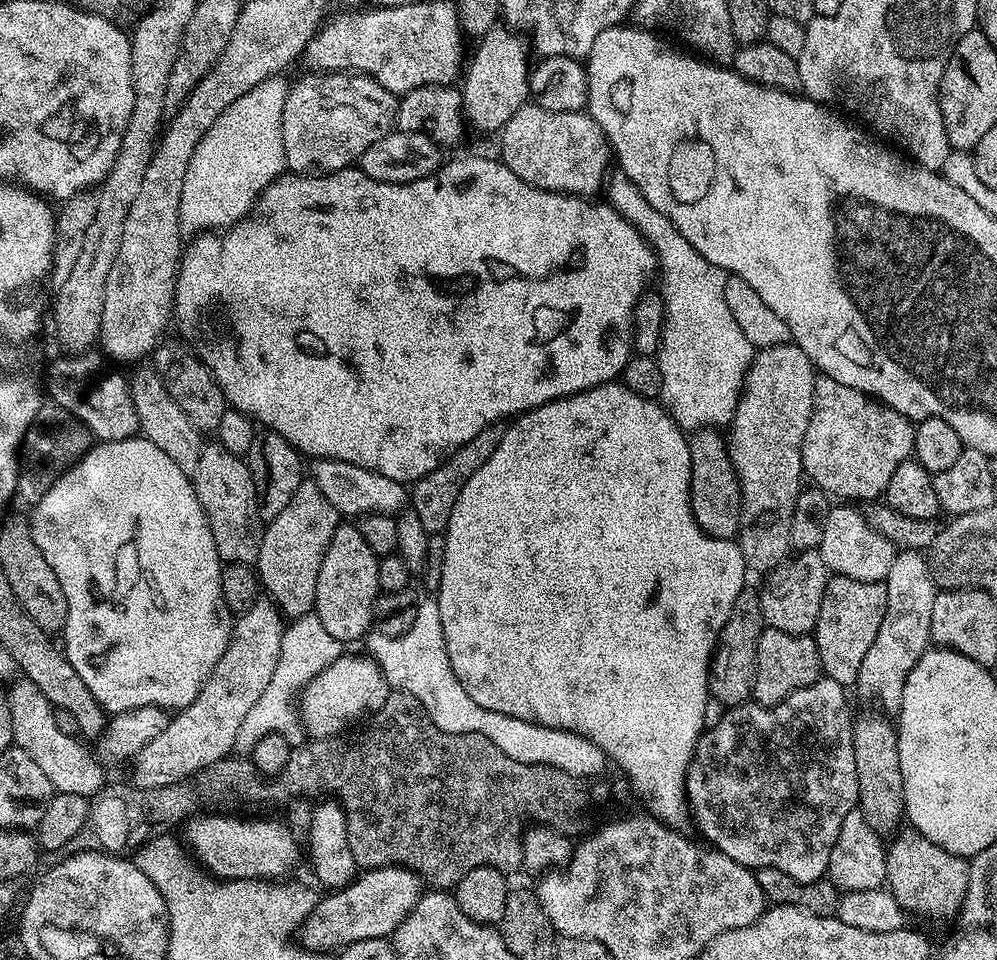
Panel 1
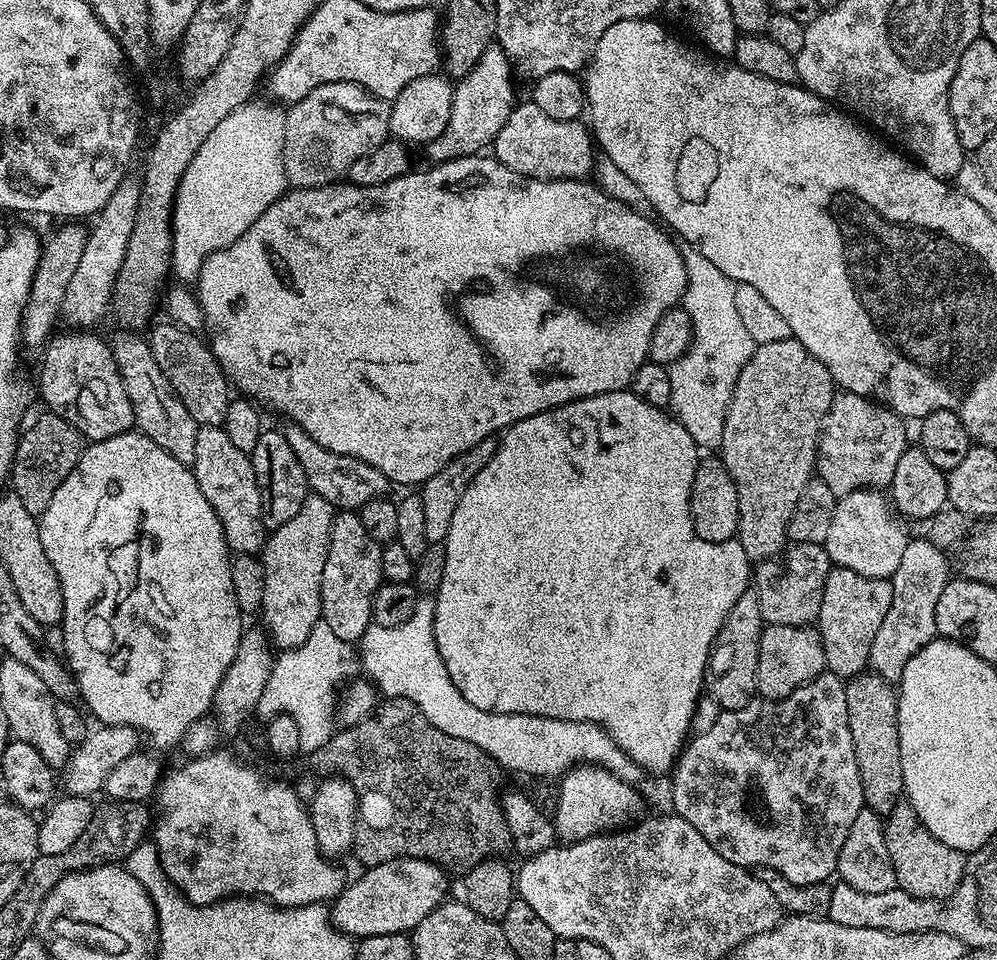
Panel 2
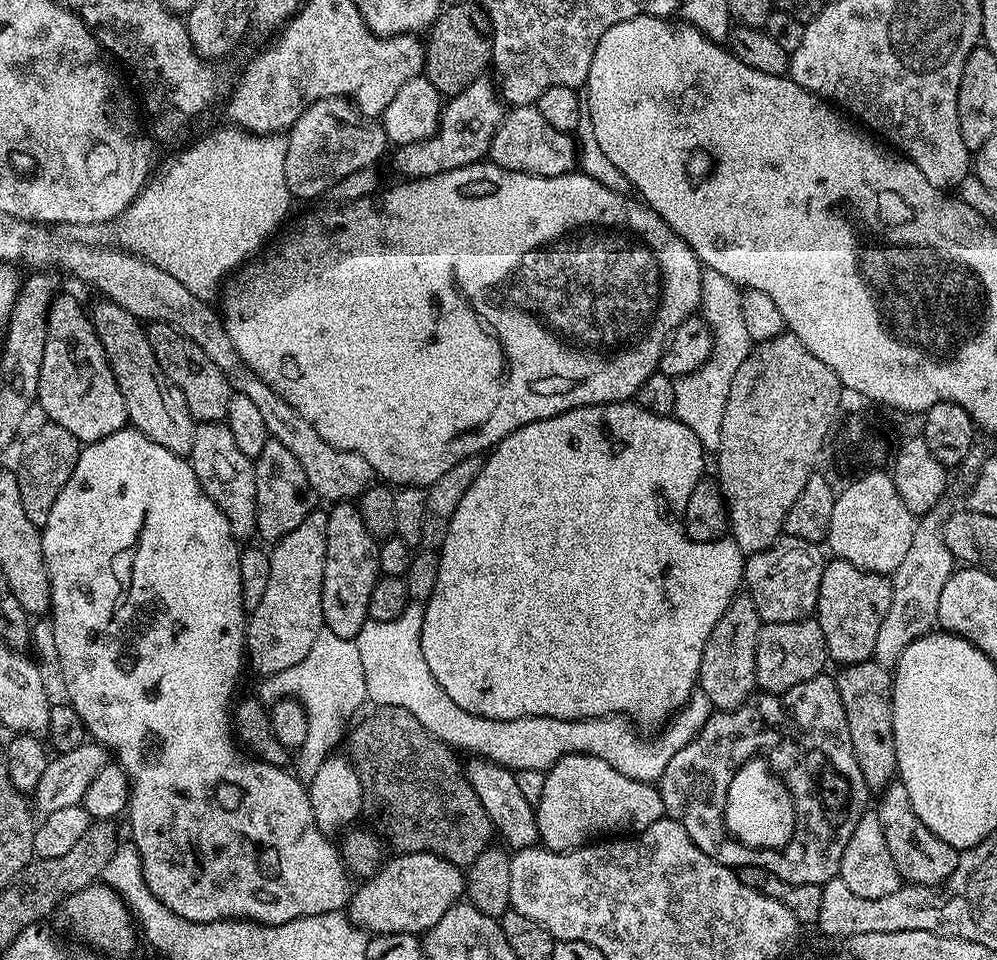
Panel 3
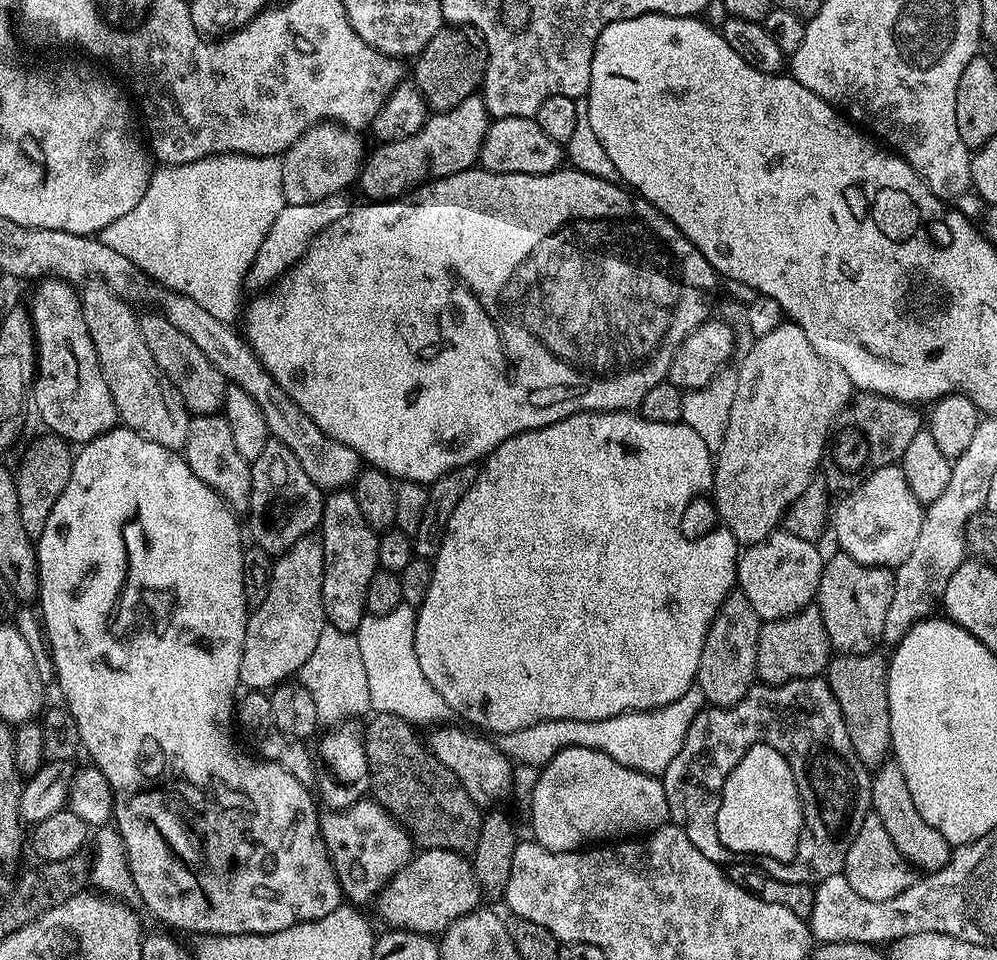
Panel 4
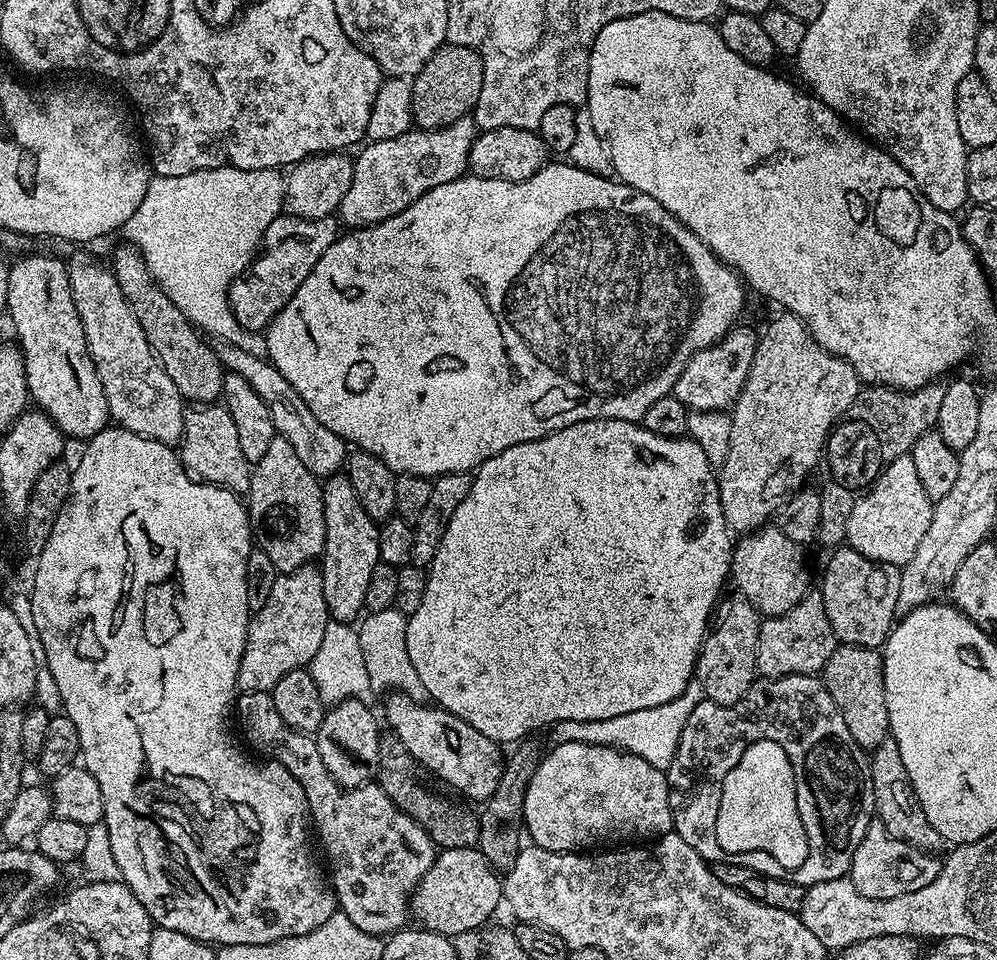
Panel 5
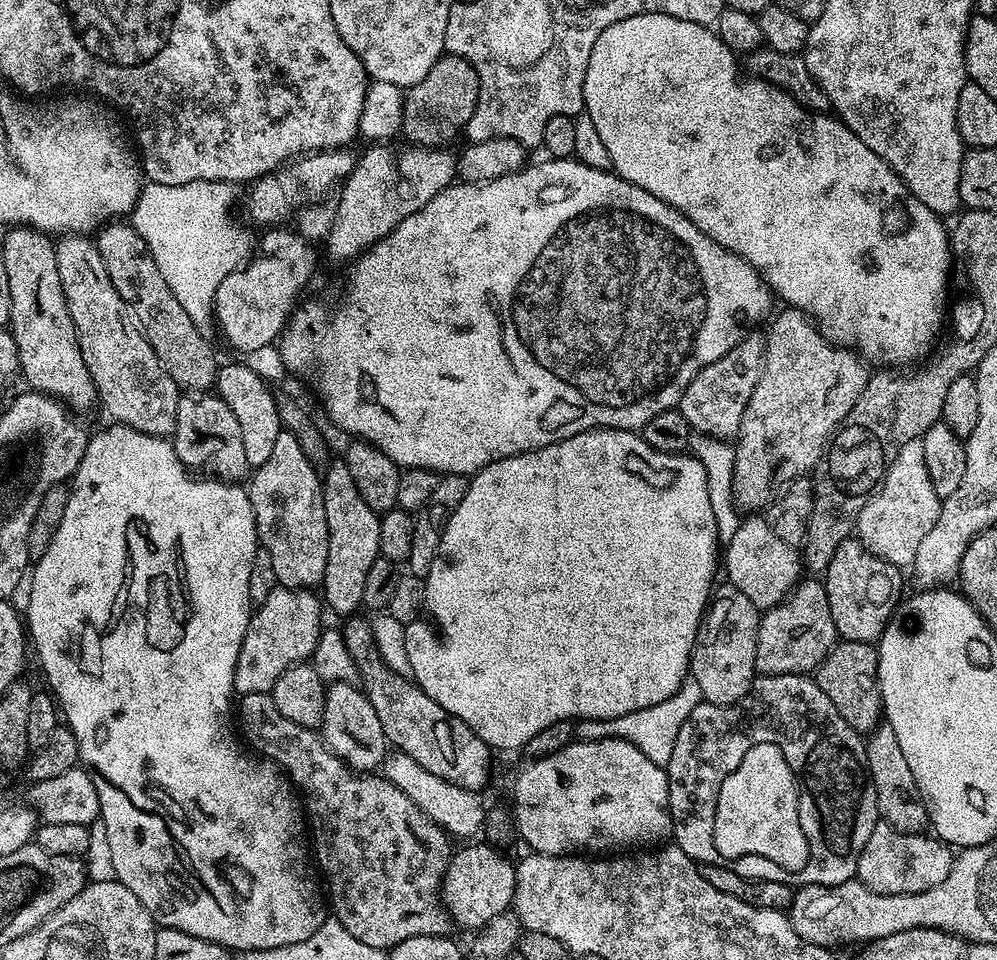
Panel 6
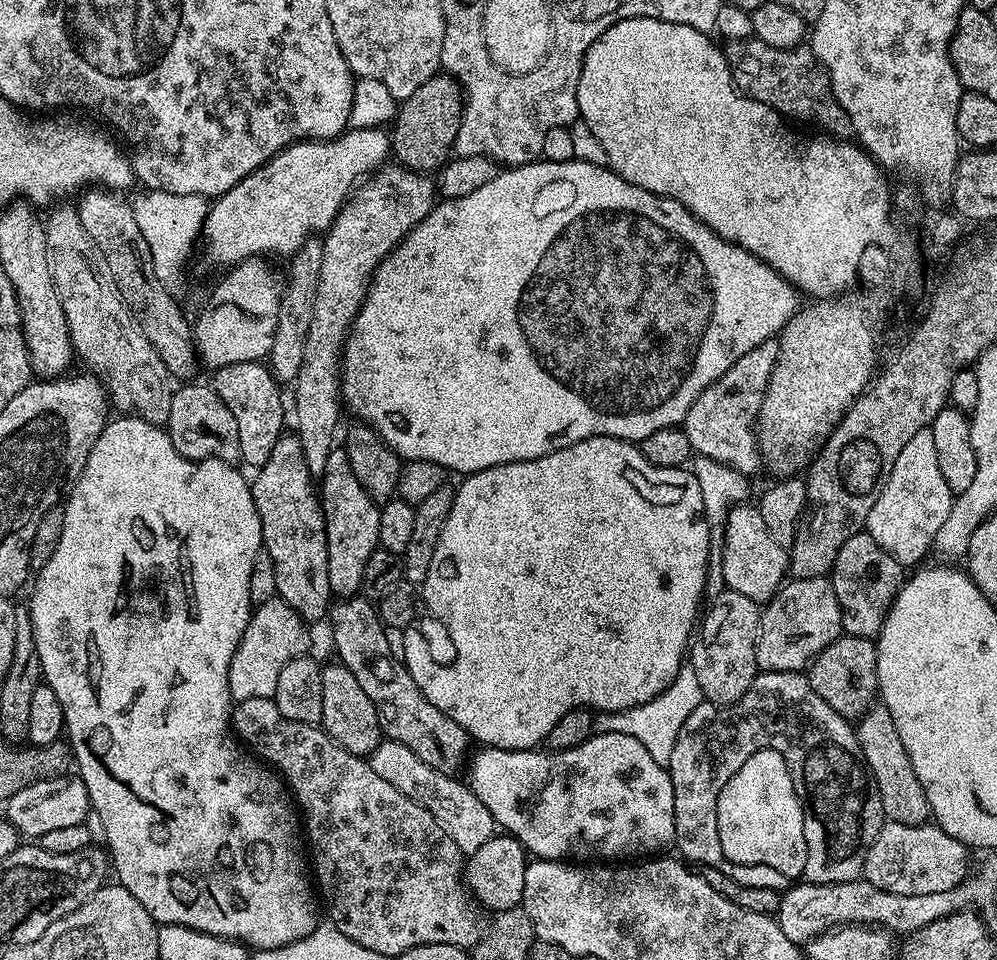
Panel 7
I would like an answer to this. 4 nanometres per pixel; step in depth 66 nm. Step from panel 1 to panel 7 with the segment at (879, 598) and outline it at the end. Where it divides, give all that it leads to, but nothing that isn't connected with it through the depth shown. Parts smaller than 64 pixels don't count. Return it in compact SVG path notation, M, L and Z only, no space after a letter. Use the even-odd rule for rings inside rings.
M865 530L854 534L854 538L849 538L842 545L842 550L838 550L838 558L832 567L830 579L834 586L834 594L838 598L838 606L842 610L844 632L850 636L876 638L882 630L884 619L892 609L892 603L900 593L906 572Z

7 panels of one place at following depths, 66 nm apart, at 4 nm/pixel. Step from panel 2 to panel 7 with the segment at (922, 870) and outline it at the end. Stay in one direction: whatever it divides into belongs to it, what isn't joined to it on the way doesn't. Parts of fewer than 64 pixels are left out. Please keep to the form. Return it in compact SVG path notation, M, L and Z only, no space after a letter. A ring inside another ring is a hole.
M883 702L873 703L872 707L860 717L855 729L860 748L864 751L868 771L878 786L885 817L894 822L902 822L906 826L929 823L930 813L926 794L922 790L922 782L918 782L918 774L914 774L910 754L906 754L906 746L902 746L902 738L898 738L898 726L894 726L890 710L886 710Z

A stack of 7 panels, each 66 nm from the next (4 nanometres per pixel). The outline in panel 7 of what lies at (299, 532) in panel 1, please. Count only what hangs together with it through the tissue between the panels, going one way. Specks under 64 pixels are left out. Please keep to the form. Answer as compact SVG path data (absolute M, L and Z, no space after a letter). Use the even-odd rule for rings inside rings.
M274 598L270 602L255 605L246 630L234 650L234 658L230 662L228 689L233 701L275 697L278 678L286 662L309 651L308 628L306 621L282 599Z

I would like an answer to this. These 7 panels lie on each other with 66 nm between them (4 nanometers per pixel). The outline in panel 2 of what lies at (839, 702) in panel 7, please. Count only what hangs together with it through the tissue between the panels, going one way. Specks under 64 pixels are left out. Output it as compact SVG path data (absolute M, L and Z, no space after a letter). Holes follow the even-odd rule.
M875 674L851 677L845 683L846 710L850 722L850 738L854 742L854 758L858 762L858 778L862 778L864 803L881 818L887 817L904 796L902 750L898 742L898 692L893 681Z

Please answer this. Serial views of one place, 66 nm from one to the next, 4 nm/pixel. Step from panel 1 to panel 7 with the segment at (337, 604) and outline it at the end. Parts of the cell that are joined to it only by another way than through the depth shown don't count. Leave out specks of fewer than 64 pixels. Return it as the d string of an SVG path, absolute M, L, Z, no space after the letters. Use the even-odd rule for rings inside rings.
M342 446L333 447L330 458L326 458L326 470L318 477L318 495L320 509L324 511L330 590L336 598L357 595L362 586L362 570L366 570L370 554L376 552L380 543L380 504L362 490L362 482L358 482L354 466L350 466L350 458Z

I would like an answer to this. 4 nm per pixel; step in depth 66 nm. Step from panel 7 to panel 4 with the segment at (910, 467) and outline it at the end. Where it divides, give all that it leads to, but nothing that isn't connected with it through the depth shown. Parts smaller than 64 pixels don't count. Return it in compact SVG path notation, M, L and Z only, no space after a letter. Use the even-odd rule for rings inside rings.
M899 463L887 464L874 470L864 478L859 488L847 493L841 500L844 501L837 508L835 505L834 515L830 520L831 531L836 531L836 540L840 543L839 551L854 558L854 562L893 570L906 562L906 558L910 558L910 550L914 550L914 542L918 542L918 534L922 531L925 505L914 496L914 490L910 490L910 482L906 482L906 474L900 469Z

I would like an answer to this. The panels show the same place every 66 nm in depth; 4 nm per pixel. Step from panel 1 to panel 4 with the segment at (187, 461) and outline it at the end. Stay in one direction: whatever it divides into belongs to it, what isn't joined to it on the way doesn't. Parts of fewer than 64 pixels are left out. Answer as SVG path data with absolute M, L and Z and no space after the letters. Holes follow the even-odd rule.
M88 282L83 285L80 292L80 309L82 318L86 318L86 330L90 330L90 338L94 342L94 350L98 354L102 374L106 378L106 386L110 386L119 423L150 442L158 442L158 446L166 446L172 452L183 450L190 430L190 413L182 402L182 394L178 394L170 378L166 378L166 374L158 366L154 354L150 354L150 346L146 346L146 338L142 338L140 316L132 313L135 312L133 305L118 294L114 294L110 286L99 282Z

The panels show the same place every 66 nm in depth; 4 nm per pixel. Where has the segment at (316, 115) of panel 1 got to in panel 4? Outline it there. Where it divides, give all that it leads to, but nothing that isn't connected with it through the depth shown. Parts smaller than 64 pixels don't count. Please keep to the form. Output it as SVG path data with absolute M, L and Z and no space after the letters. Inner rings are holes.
M321 122L308 128L301 139L281 157L282 190L285 203L312 205L330 194L347 191L359 179L366 147L357 131L335 122Z

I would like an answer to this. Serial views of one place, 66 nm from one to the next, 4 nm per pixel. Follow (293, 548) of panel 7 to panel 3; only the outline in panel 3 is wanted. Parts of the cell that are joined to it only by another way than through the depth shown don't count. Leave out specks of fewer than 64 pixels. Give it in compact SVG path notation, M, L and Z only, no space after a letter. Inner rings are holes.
M271 438L262 446L262 454L254 457L256 465L256 531L259 539L275 542L281 540L298 522L302 522L317 507L318 497L306 482L306 473L298 466L298 458Z

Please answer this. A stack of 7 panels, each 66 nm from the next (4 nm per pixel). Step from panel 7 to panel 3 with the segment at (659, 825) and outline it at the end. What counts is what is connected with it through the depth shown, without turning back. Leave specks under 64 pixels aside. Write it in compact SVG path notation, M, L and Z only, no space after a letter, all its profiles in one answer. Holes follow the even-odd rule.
M586 754L564 756L554 767L547 769L544 778L540 801L537 799L534 804L536 831L539 843L552 852L583 848L597 838L638 834L666 816L656 784L634 782L634 778L618 774L618 770L614 770L610 762L602 762L602 758Z

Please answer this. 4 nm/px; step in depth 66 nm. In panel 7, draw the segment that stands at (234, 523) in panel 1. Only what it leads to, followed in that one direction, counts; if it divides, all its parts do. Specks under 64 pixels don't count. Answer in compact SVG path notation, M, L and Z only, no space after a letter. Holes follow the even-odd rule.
M181 383L172 394L166 431L170 442L174 442L174 450L178 450L178 454L182 454L188 460L239 461L238 426L234 422L234 414L230 414L226 402L218 398L211 383L196 383Z

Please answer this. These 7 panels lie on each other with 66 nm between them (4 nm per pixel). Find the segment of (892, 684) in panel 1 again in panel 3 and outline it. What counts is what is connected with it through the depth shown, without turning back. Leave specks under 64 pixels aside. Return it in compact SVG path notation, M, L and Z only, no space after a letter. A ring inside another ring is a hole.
M936 510L923 513L910 542L910 550L906 558L902 558L902 566L898 566L898 570L891 573L890 610L886 610L886 618L882 618L882 627L878 630L878 642L874 642L874 659L883 668L895 669L906 646L927 636L937 627L938 597L942 594L942 586L946 586L954 571L954 557L944 541L942 516L938 513Z

